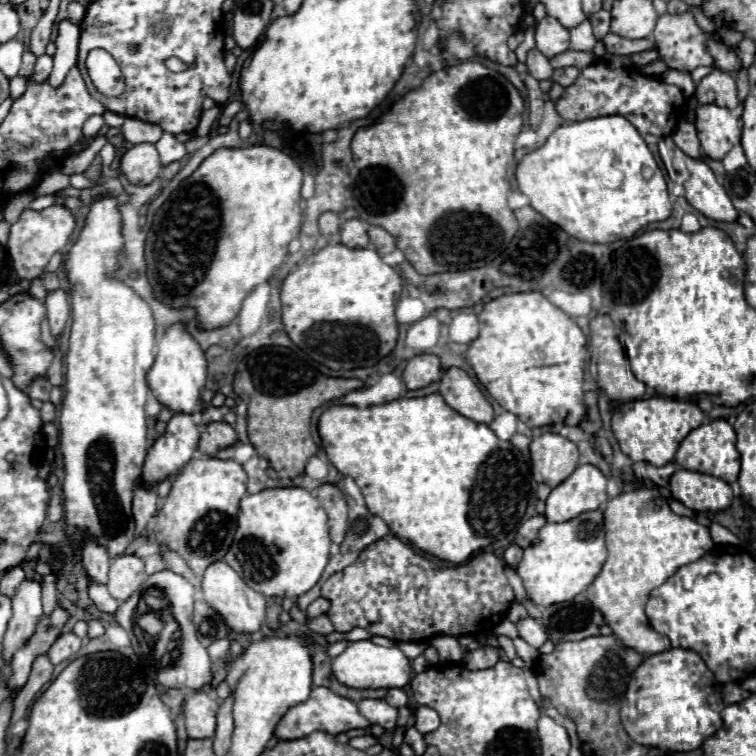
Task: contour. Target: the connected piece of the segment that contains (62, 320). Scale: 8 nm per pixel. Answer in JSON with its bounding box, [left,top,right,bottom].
[46,289,70,337]

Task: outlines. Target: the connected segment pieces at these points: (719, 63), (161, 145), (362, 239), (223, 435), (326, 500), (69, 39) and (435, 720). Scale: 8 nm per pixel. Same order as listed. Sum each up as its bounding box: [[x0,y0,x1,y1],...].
[[708,41,742,71],[156,133,186,165],[340,219,368,247],[198,421,236,455],[316,485,348,543],[48,21,80,87],[414,705,440,733]]

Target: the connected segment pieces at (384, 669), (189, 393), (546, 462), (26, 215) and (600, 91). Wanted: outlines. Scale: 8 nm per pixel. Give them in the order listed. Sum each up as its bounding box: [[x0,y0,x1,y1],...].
[[332,641,412,689],[148,323,206,411],[530,433,578,487],[8,205,76,281],[556,61,684,137]]

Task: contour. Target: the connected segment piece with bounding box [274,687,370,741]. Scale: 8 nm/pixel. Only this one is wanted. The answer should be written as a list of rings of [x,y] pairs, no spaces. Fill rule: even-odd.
[[[312,687],[310,699],[304,703],[298,703],[294,707],[290,707],[286,711],[286,715],[280,719],[280,723],[276,725],[274,735],[280,741],[294,741],[294,739],[302,739],[308,737],[314,731],[326,731],[330,735],[338,735],[338,733],[346,733],[350,729],[366,729],[370,723],[368,719],[364,719],[356,707],[356,703],[352,699],[340,697],[336,693],[332,693],[328,687]]]

